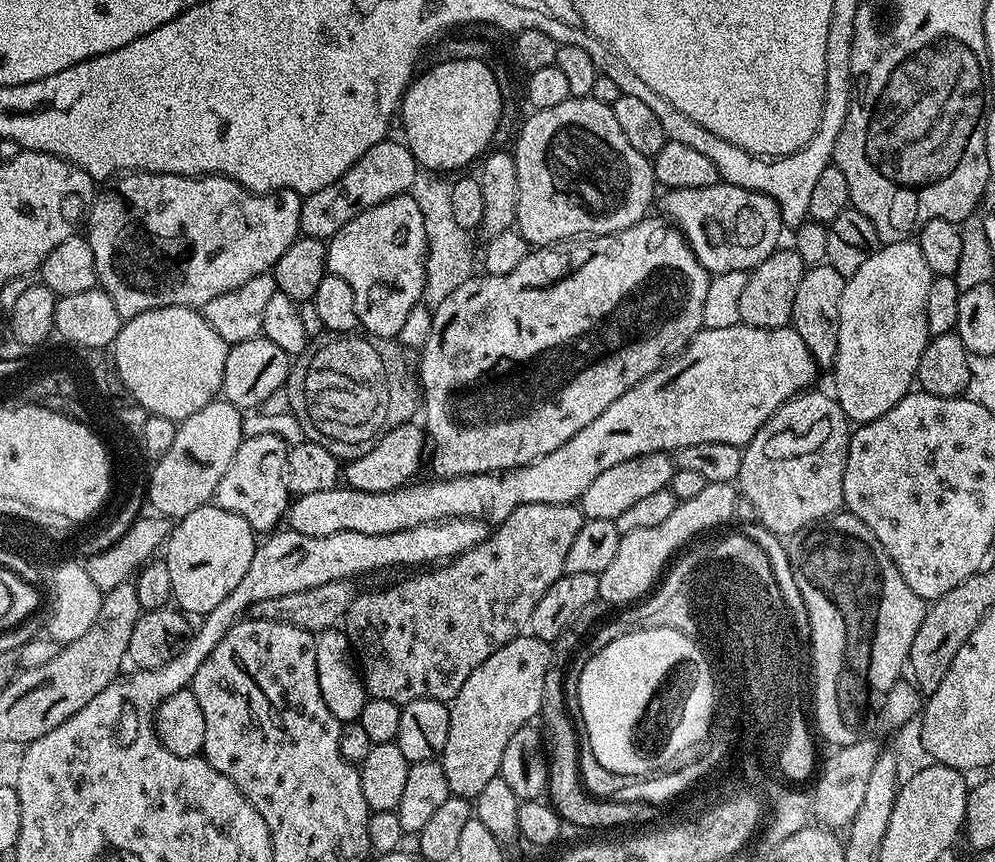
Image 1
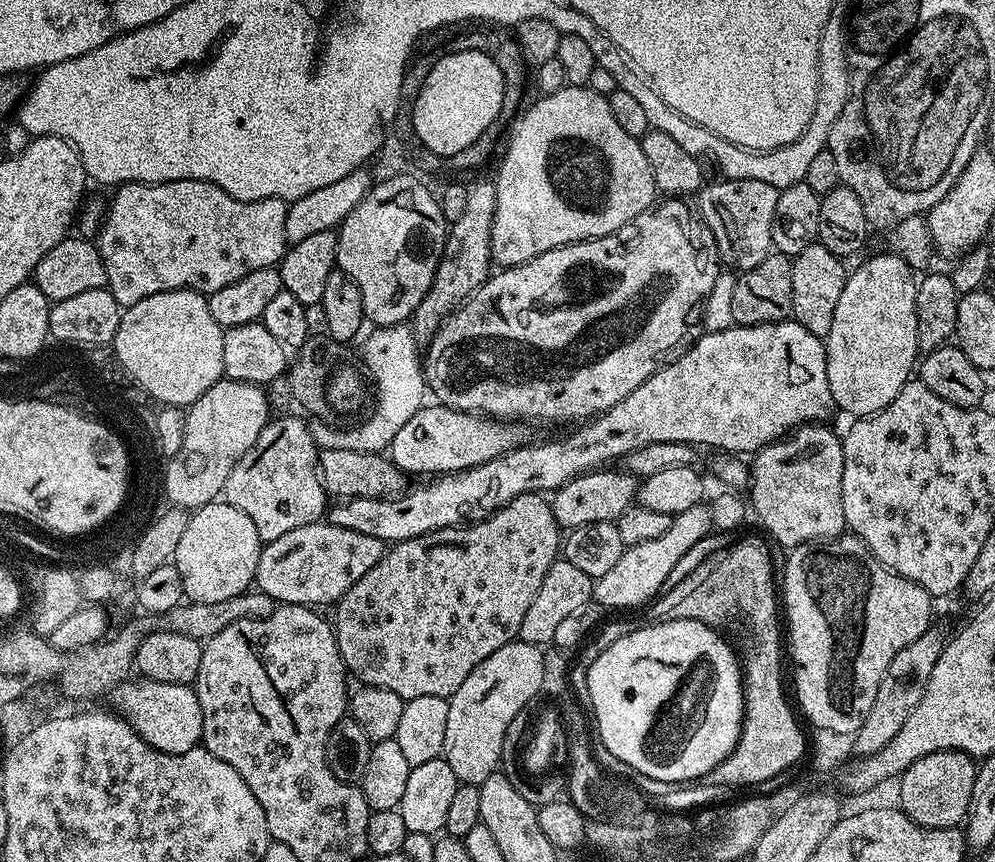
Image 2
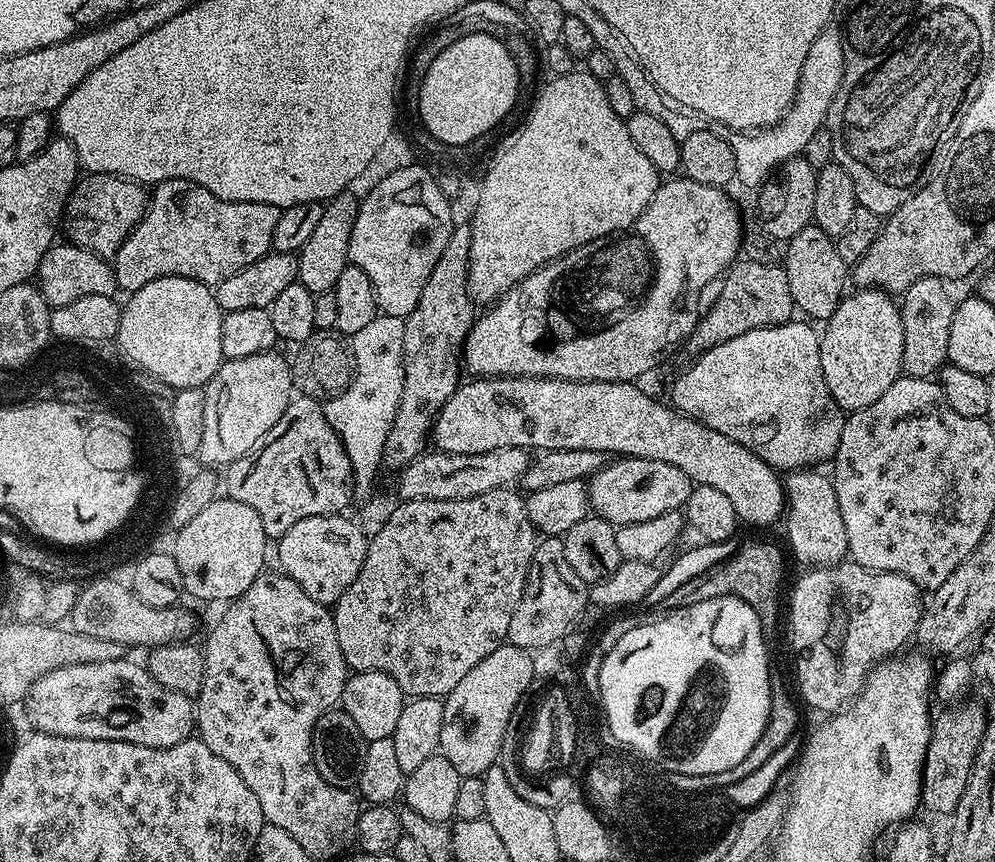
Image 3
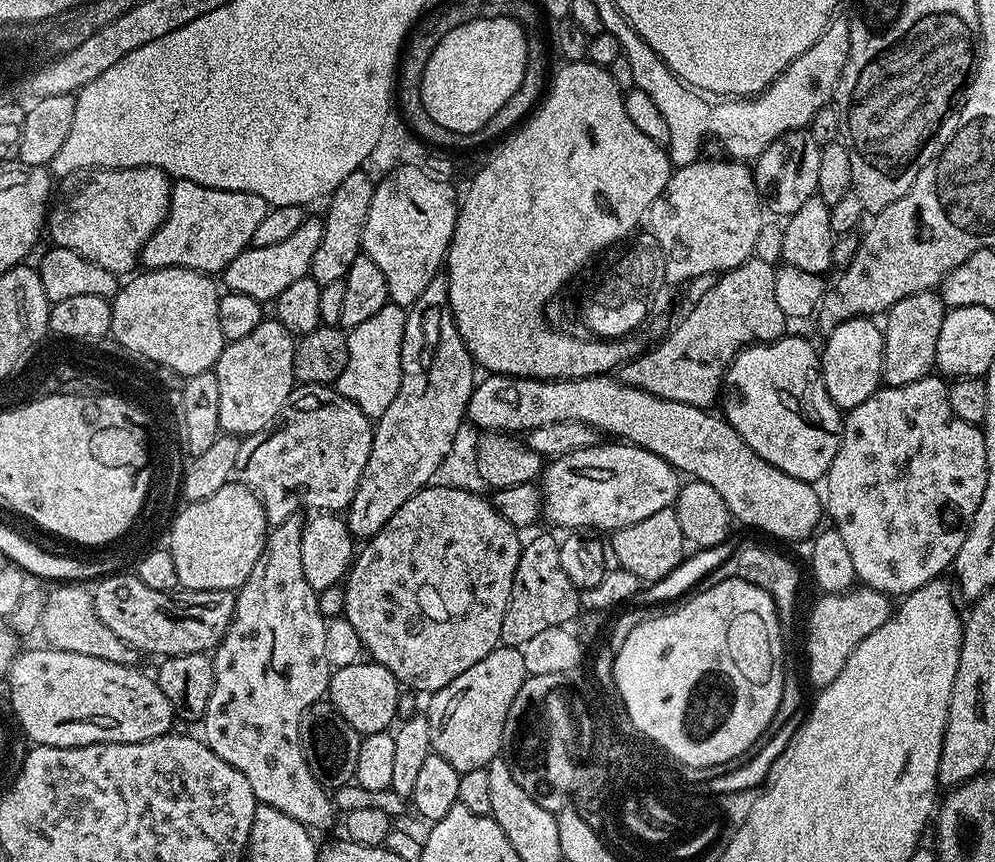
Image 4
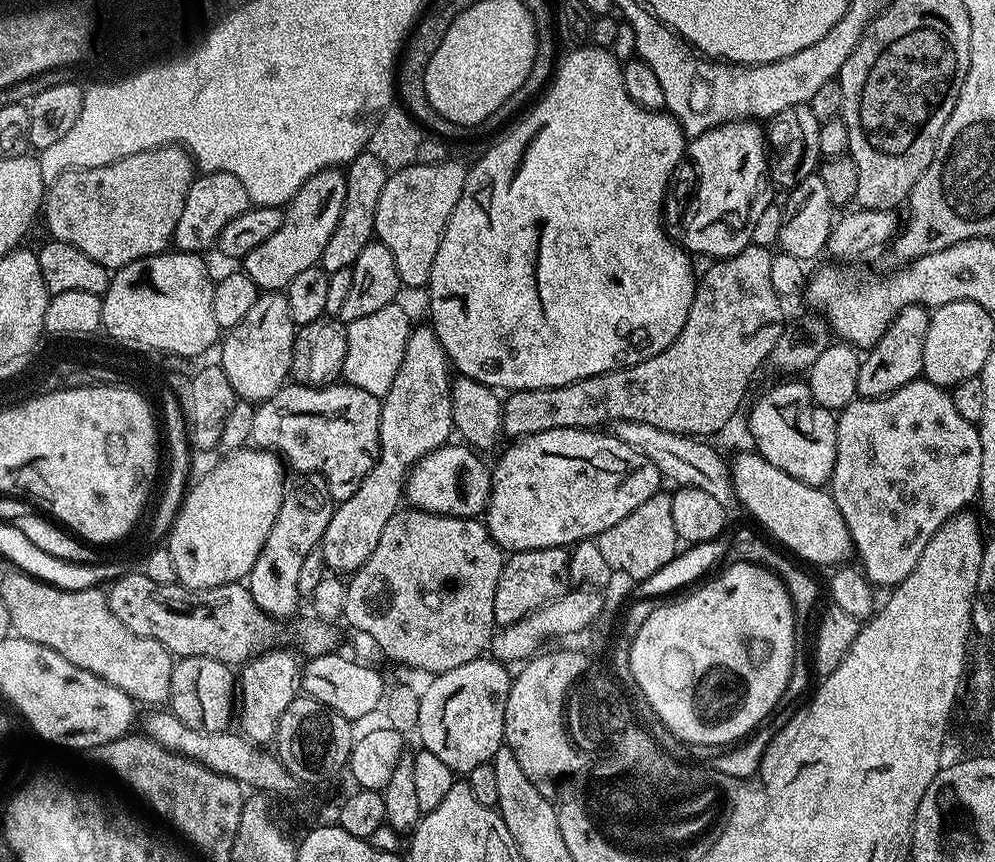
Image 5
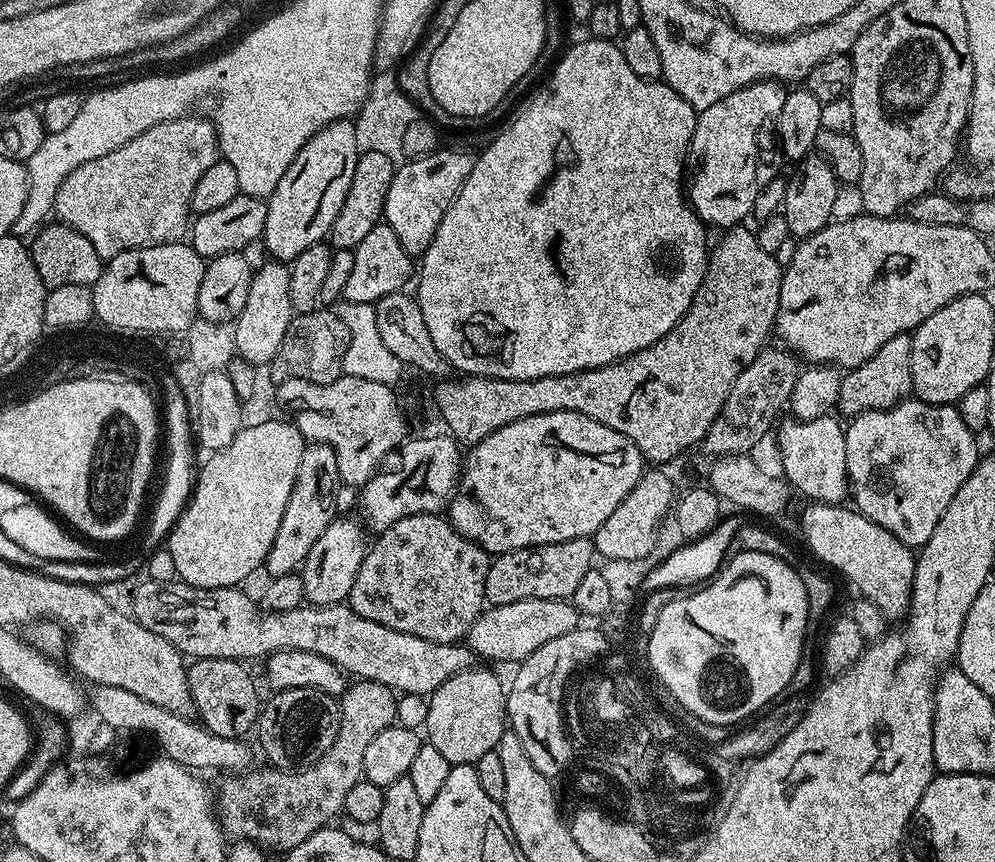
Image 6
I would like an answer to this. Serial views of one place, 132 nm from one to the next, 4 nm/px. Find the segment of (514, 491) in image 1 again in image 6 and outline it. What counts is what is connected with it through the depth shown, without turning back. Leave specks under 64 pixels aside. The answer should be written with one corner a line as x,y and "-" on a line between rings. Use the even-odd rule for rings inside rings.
832,414
813,420
787,419
781,419
778,424
781,468
779,471
783,479
787,480
795,491
797,488
802,495
808,496
804,498
809,501
817,504
844,504
850,496
846,470
845,425

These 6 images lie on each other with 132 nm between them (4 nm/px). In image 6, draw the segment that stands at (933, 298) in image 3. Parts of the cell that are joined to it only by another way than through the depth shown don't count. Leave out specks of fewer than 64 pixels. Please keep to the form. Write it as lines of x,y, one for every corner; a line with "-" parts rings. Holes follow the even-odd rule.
901,334
890,338
874,358
862,362
862,366
847,369
841,375
836,408
841,417
851,418
863,412
893,408
912,395
912,338

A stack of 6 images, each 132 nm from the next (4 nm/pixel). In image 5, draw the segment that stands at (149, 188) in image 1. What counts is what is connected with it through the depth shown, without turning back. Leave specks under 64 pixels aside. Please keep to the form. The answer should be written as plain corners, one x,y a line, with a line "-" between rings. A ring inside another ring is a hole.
205,172
197,175
186,194
186,206
182,206
178,226
174,226
172,244
181,252
207,253
207,248
219,241
226,222
238,218
238,214
247,212
249,207
246,186
242,186
242,182
234,178
234,174

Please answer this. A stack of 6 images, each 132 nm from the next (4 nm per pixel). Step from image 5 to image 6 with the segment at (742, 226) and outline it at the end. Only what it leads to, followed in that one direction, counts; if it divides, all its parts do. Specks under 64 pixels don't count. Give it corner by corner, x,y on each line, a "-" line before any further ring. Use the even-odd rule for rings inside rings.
756,80
750,86
729,96
714,106
703,105
699,109
692,141
688,143
686,168
690,175
686,180
686,199
691,204
699,220
705,225
712,224
719,230
727,230
745,223
753,215
755,198
762,193
768,182
778,176
778,137
776,123
782,114
782,102
786,95
783,83
776,80

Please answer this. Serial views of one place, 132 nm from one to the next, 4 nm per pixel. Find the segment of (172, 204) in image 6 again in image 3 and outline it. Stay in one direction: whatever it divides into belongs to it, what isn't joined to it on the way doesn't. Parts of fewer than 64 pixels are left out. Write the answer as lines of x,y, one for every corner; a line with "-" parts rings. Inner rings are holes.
108,172
84,174
68,196
64,207
62,236
74,246
82,246
105,258
115,257
122,242
134,230
148,209
150,192
143,184
129,180
126,176
111,176

